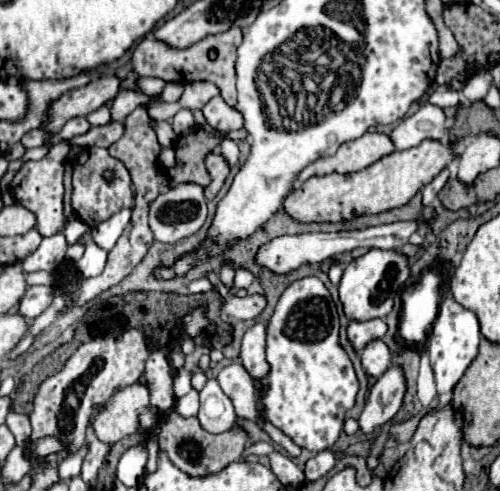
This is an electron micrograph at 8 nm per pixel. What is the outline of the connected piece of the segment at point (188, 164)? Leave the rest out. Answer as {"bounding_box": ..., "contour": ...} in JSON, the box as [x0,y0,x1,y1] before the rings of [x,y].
{"bounding_box":[166,130,218,184],"contour":[[[194,130],[186,136],[180,136],[174,144],[176,152],[176,166],[168,168],[166,174],[174,184],[194,182],[194,184],[208,184],[210,176],[204,166],[204,156],[218,148],[218,138],[208,136],[204,130]]]}

